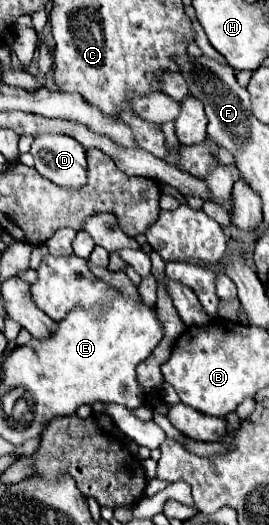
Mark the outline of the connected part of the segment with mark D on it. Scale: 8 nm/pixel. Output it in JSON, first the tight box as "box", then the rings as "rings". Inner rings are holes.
{"box":[30,136,88,188],"rings":[[[36,136],[30,154],[34,156],[36,170],[54,184],[64,188],[82,188],[86,184],[88,164],[86,164],[86,150],[80,142],[68,136]]]}

